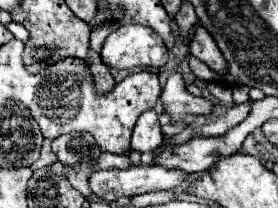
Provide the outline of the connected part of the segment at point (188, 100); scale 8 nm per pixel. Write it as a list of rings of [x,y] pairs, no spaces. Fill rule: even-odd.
[[[171,74],[169,76],[169,80],[165,84],[165,90],[161,94],[161,100],[163,100],[163,106],[165,106],[167,114],[173,120],[181,120],[187,114],[207,116],[213,110],[213,104],[209,100],[195,98],[195,96],[191,96],[187,92],[187,88],[183,84],[183,78],[179,74]]]

